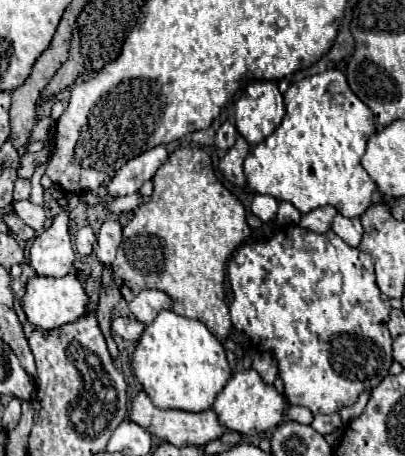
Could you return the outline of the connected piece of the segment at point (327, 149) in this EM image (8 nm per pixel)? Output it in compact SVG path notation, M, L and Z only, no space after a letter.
M327 70L289 86L285 92L285 110L285 118L275 132L263 142L251 146L245 158L243 170L247 190L251 194L269 194L279 202L291 202L301 214L329 204L347 218L361 216L373 204L373 194L377 192L377 184L361 166L367 138L377 130L373 112L369 112L369 108L351 92L345 74L339 70Z

